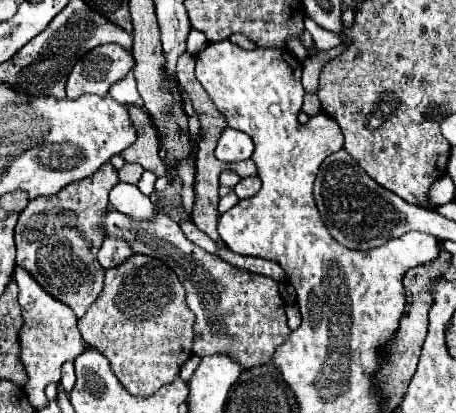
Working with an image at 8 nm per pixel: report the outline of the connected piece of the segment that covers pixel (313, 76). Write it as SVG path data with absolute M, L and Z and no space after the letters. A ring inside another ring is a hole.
M339 45L339 47L331 49L331 51L317 51L317 55L315 55L313 59L307 59L307 61L303 63L303 87L305 87L307 93L317 93L321 67L323 67L329 59L337 57L343 49L345 49L345 45L343 45L343 47Z

